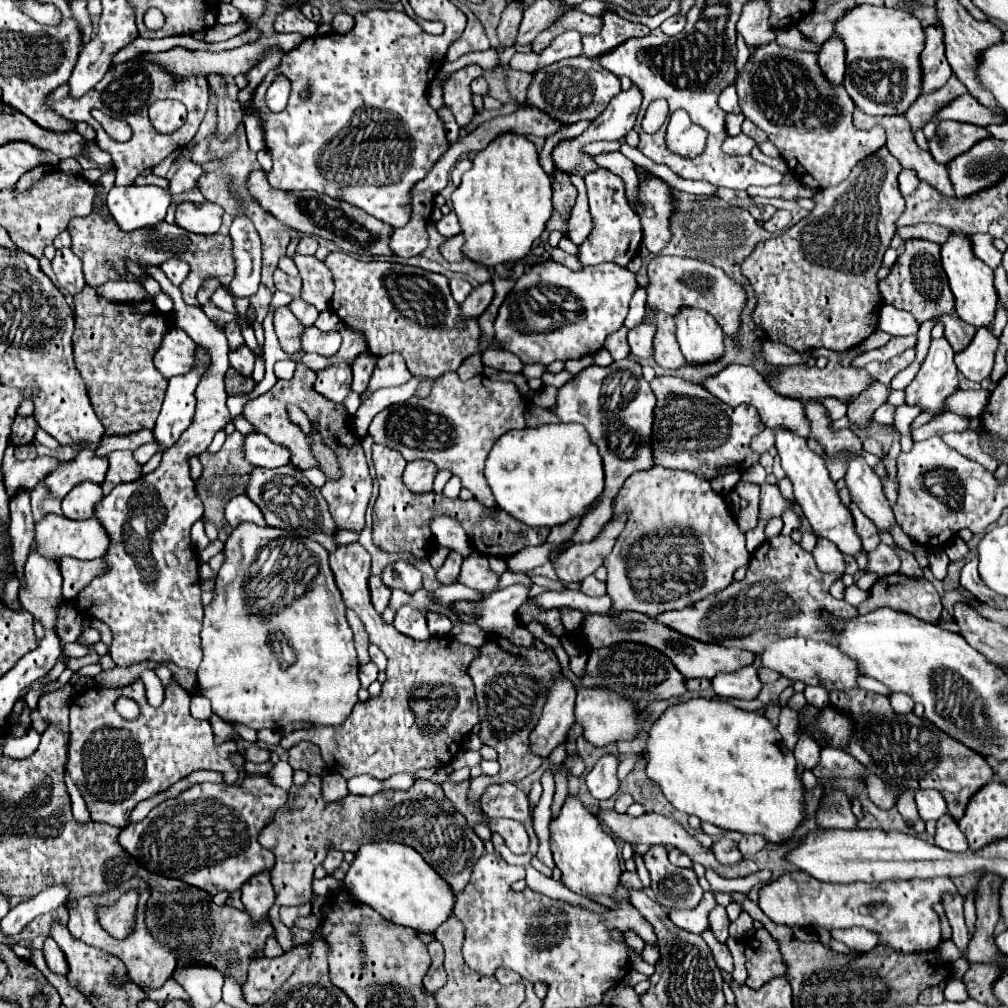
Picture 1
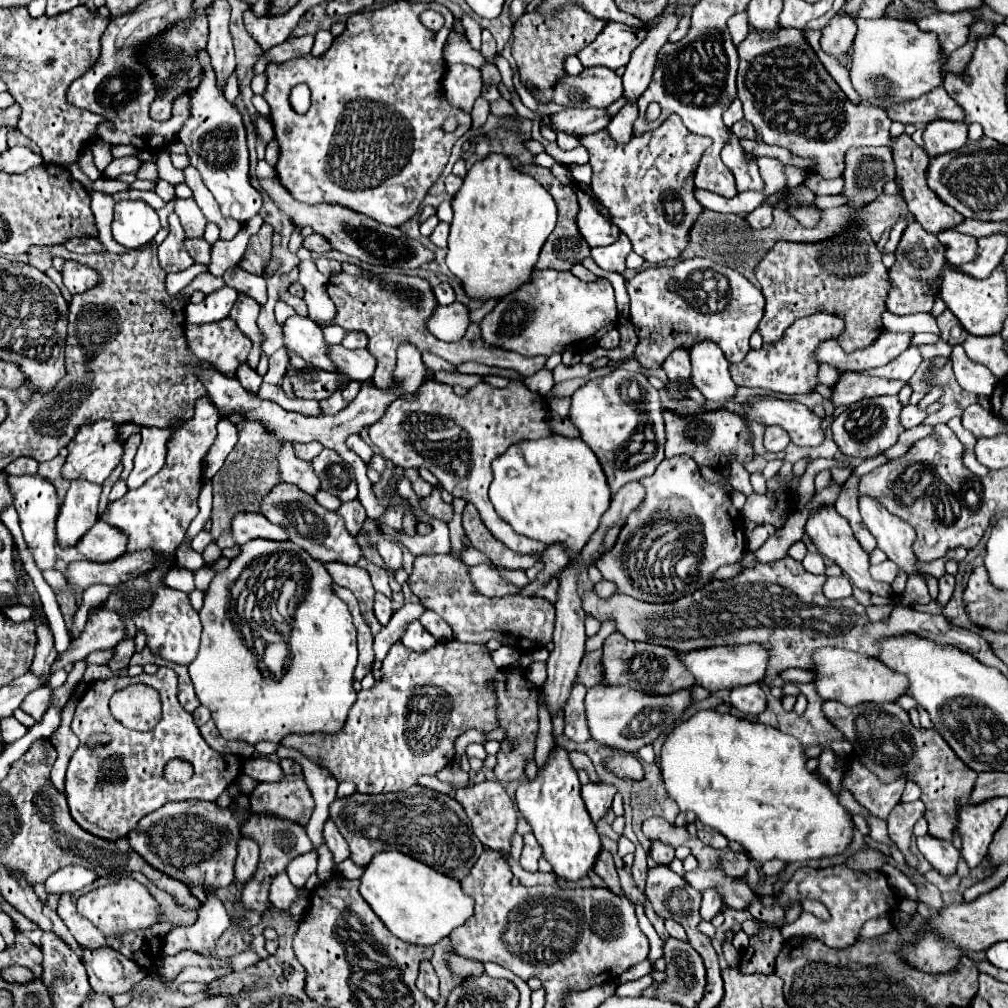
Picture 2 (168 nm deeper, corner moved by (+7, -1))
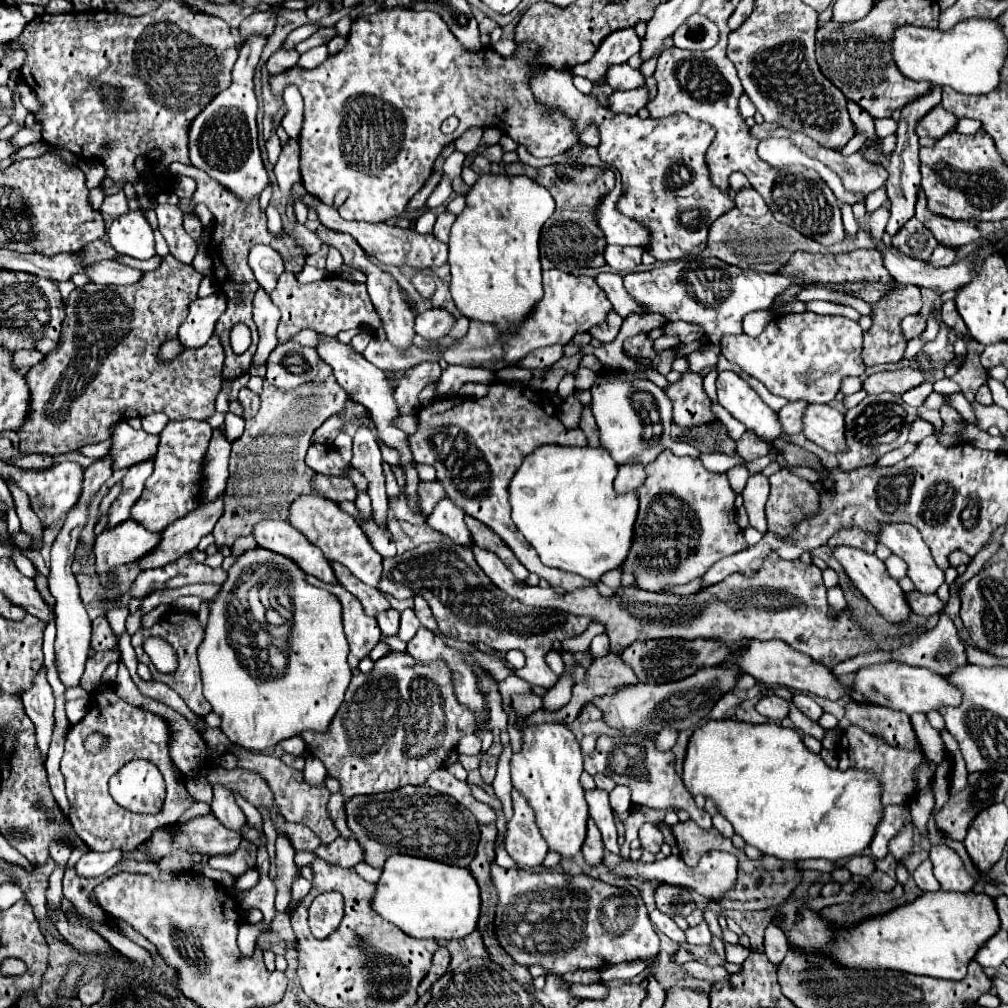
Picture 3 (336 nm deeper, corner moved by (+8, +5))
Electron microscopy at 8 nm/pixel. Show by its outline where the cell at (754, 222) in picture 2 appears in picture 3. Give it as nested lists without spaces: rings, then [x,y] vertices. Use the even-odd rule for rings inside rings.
[[[743,188],[743,190],[739,190],[739,192],[735,194],[735,204],[737,204],[737,208],[739,208],[743,214],[753,216],[753,218],[765,216],[765,214],[769,212],[765,200],[763,200],[761,194],[759,194],[757,190],[753,190],[753,188]]]

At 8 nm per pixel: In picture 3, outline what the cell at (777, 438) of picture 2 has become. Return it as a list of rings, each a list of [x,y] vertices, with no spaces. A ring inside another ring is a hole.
[[[789,402],[779,410],[779,420],[783,424],[783,430],[787,436],[799,434],[803,430],[803,414],[807,410],[807,402]]]

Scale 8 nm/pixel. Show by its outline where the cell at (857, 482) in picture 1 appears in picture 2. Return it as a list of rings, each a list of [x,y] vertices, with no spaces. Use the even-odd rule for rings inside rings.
[[[860,496],[860,514],[866,524],[866,528],[872,532],[872,536],[878,542],[878,548],[892,560],[896,562],[906,574],[916,574],[920,572],[916,568],[916,556],[912,552],[912,542],[914,542],[914,530],[908,526],[904,520],[898,516],[890,514],[882,502],[870,496]]]

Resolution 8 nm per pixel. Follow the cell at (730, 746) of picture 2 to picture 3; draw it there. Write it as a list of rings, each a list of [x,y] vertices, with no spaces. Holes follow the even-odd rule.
[[[711,720],[695,730],[689,740],[683,782],[691,794],[703,794],[717,804],[717,810],[733,824],[735,832],[751,846],[767,856],[779,860],[841,860],[863,854],[869,848],[875,830],[883,816],[881,782],[875,780],[871,770],[847,768],[845,772],[829,768],[819,754],[813,754],[801,742],[801,736],[793,728],[781,728],[779,724],[747,724],[739,720]]]

